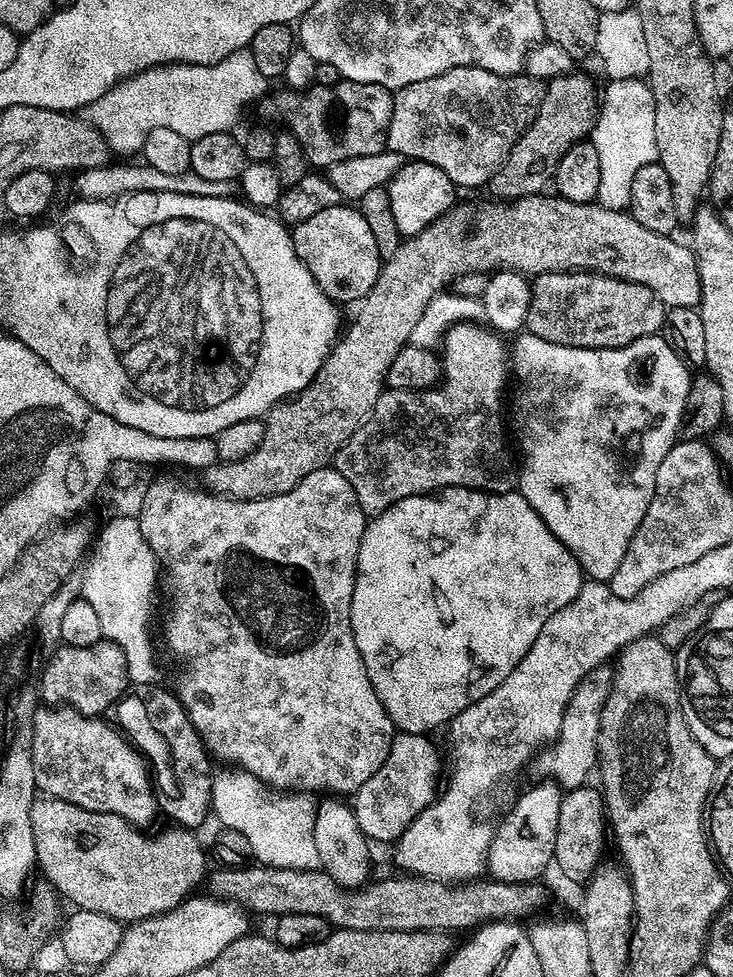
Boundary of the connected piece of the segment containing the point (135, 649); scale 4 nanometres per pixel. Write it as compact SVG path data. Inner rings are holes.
M135 515L116 516L101 532L99 529L83 568L84 577L78 580L79 591L94 606L104 639L117 644L126 654L129 681L136 686L153 683L152 638L148 634L148 608L144 600L156 592L158 561L142 534L139 519Z

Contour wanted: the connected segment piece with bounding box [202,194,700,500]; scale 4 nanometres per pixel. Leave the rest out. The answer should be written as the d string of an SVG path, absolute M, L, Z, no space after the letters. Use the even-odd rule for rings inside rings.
M559 194L548 195L522 196L511 202L492 202L496 204L457 202L417 236L401 239L398 250L394 250L392 257L381 263L374 286L359 301L357 308L360 309L348 333L346 328L332 345L319 376L307 388L266 413L262 446L258 446L250 458L229 464L217 462L203 469L203 487L229 500L261 500L267 496L286 494L286 490L302 482L306 474L329 467L335 461L336 451L368 421L381 392L385 391L390 362L394 362L394 358L408 344L410 332L417 325L418 318L422 317L427 303L443 293L459 276L469 276L471 272L493 274L501 270L521 273L528 278L547 272L603 272L606 276L630 280L639 287L641 284L664 303L665 309L696 308L699 305L698 261L687 243L679 244L672 240L676 238L671 235L663 236L654 234L654 230L646 230L646 226L638 223L627 211L610 210L595 202L575 204Z

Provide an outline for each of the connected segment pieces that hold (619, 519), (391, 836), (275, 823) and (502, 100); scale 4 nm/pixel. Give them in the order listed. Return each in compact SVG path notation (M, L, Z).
M527 330L521 331L515 339L517 340L510 344L510 372L511 375L512 372L516 375L516 389L512 392L512 428L520 443L518 491L526 498L526 502L530 502L542 522L546 522L548 529L572 551L580 563L581 573L588 580L611 581L614 570L618 570L622 563L622 554L626 554L626 546L630 546L630 538L634 538L634 530L638 530L654 498L658 466L662 466L662 458L666 458L673 444L677 443L680 419L684 417L686 398L692 388L693 377L688 376L689 365L680 359L678 353L668 345L667 339L660 334L643 336L624 348L571 348L546 342L546 338L538 338Z
M397 731L392 737L386 762L378 766L378 774L354 793L356 821L369 841L399 840L418 814L422 814L436 799L436 779L439 776L440 752L432 738L419 732Z
M228 770L225 776L217 775L212 781L212 807L211 811L217 816L225 828L238 830L250 842L253 857L261 865L269 868L297 868L306 870L316 868L318 861L314 850L314 834L316 833L317 801L308 794L286 794L282 800L267 800L264 797L265 789L260 781L249 775L248 772Z
M470 67L446 70L434 78L395 89L387 151L396 152L405 161L421 160L438 166L461 189L487 185L516 139L532 125L542 106L545 87L545 81L527 74L499 76Z

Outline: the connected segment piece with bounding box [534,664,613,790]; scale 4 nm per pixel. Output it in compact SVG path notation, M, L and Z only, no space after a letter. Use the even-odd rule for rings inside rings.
M599 664L594 670L590 670L590 674L582 678L582 682L578 682L564 711L560 732L555 740L535 757L534 765L536 764L537 770L544 775L541 777L551 778L561 789L571 790L581 787L587 781L584 779L591 772L593 775L597 767L596 747L600 733L600 719L606 698L612 693L612 674L613 669L608 664Z

